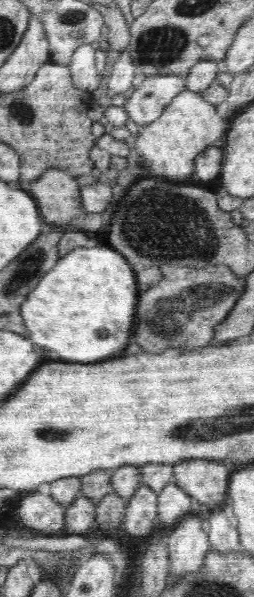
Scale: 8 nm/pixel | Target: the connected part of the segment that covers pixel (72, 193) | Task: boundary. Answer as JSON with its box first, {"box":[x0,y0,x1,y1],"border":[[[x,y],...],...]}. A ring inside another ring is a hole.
{"box":[25,169,87,230],"border":[[[47,169],[25,188],[36,200],[40,216],[51,226],[67,225],[73,230],[71,220],[84,220],[87,212],[81,206],[81,187],[67,171]]]}

